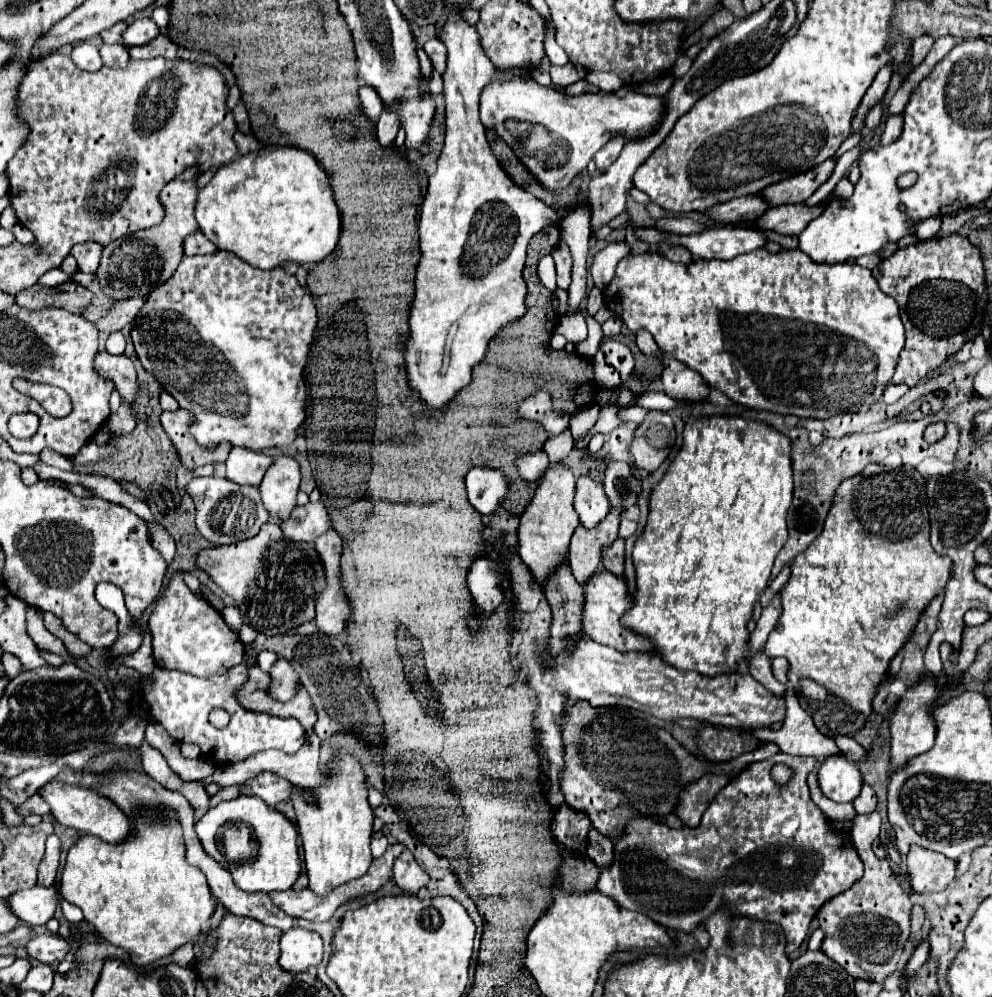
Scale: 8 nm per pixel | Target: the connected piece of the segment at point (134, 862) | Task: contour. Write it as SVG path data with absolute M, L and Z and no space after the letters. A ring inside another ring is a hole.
M140 809L138 815L132 819L132 835L128 835L122 843L106 843L106 841L102 841L102 839L98 839L98 837L94 837L94 835L82 835L82 837L76 841L76 845L70 847L68 857L66 857L66 865L64 865L64 871L62 871L62 879L60 879L60 887L58 887L60 895L62 895L66 901L78 905L78 907L84 911L84 919L94 925L94 929L98 931L98 935L104 937L106 941L110 941L112 945L122 947L126 953L130 953L130 959L132 959L132 963L136 963L136 965L148 965L148 963L152 963L152 961L156 961L156 959L162 959L162 957L174 953L174 949L178 949L178 947L184 945L186 941L198 939L200 933L204 933L204 931L210 927L210 921L208 921L208 919L210 919L212 913L214 913L212 893L210 893L210 887L208 887L208 883L206 883L204 873L202 873L198 867L194 867L194 865L190 865L190 863L186 861L186 847L184 847L184 839L182 839L182 827L180 827L180 823L178 823L176 819L178 819L178 817L176 817L172 811Z

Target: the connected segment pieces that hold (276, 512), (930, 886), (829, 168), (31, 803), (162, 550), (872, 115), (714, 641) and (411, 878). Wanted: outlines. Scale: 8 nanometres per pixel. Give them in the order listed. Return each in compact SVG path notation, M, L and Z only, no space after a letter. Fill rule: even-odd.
M276 455L258 487L262 493L262 503L274 517L284 519L286 515L290 515L292 507L296 505L298 483L300 483L298 461L292 455Z
M918 845L910 847L906 865L916 893L940 893L956 877L956 861Z
M828 159L820 163L820 167L814 167L812 171L806 171L802 175L794 175L792 179L784 179L780 183L774 183L772 187L766 187L760 191L760 197L770 207L780 207L788 203L802 203L806 201L834 171L836 161Z
M34 795L34 797L30 797L30 799L18 809L18 813L20 813L20 815L30 815L30 813L40 815L40 813L48 813L48 805L44 803L44 799L40 799L40 795Z
M147 523L151 544L162 555L167 564L170 564L176 553L176 545L172 536L160 524Z
M882 99L880 103L876 103L876 105L868 111L868 115L866 115L866 129L874 129L874 127L880 123L882 111L884 111L884 99Z
M712 415L712 417L700 417L694 419L690 417L686 427L684 427L684 443L670 463L666 475L662 477L660 483L652 487L650 493L650 513L648 513L648 523L642 531L642 535L634 543L632 551L632 561L636 569L636 593L634 593L634 605L622 615L622 625L628 627L630 631L652 639L652 645L660 657L670 663L672 667L684 669L684 671L696 671L700 675L716 677L716 675L730 675L740 669L740 663L746 663L746 643L748 643L748 621L752 619L752 609L754 603L758 601L760 593L766 589L774 559L778 551L784 547L788 539L788 529L786 529L786 515L792 505L794 497L794 479L792 479L792 461L790 461L790 451L792 451L792 441L790 437L782 435L776 431L772 425L764 421L754 421L754 419L742 419L742 417L726 417L726 415Z
M404 849L404 853L394 863L394 881L402 891L412 895L416 895L418 889L428 883L428 875L408 849Z

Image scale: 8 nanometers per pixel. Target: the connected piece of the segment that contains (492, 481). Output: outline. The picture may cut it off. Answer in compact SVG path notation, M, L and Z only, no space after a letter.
M472 467L466 475L468 501L482 515L492 513L506 497L508 483L500 470Z

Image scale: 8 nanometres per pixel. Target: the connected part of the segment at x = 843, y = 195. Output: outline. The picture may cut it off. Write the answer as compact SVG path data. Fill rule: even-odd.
M842 177L834 189L834 195L840 199L848 199L848 197L852 197L852 191L854 191L854 185L848 181L848 177Z

